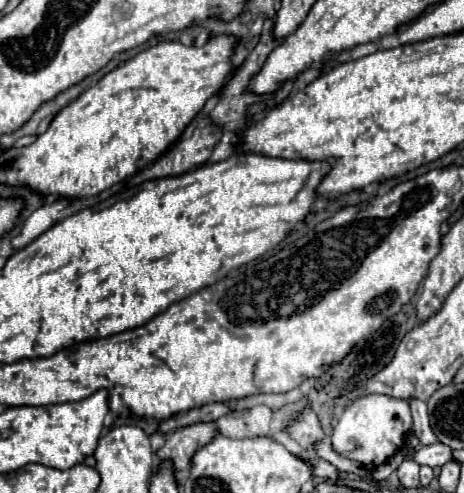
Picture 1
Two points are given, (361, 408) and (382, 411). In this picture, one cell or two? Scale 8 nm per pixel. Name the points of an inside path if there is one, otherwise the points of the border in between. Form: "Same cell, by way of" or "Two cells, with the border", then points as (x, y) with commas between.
Same cell, by way of (372, 409)

